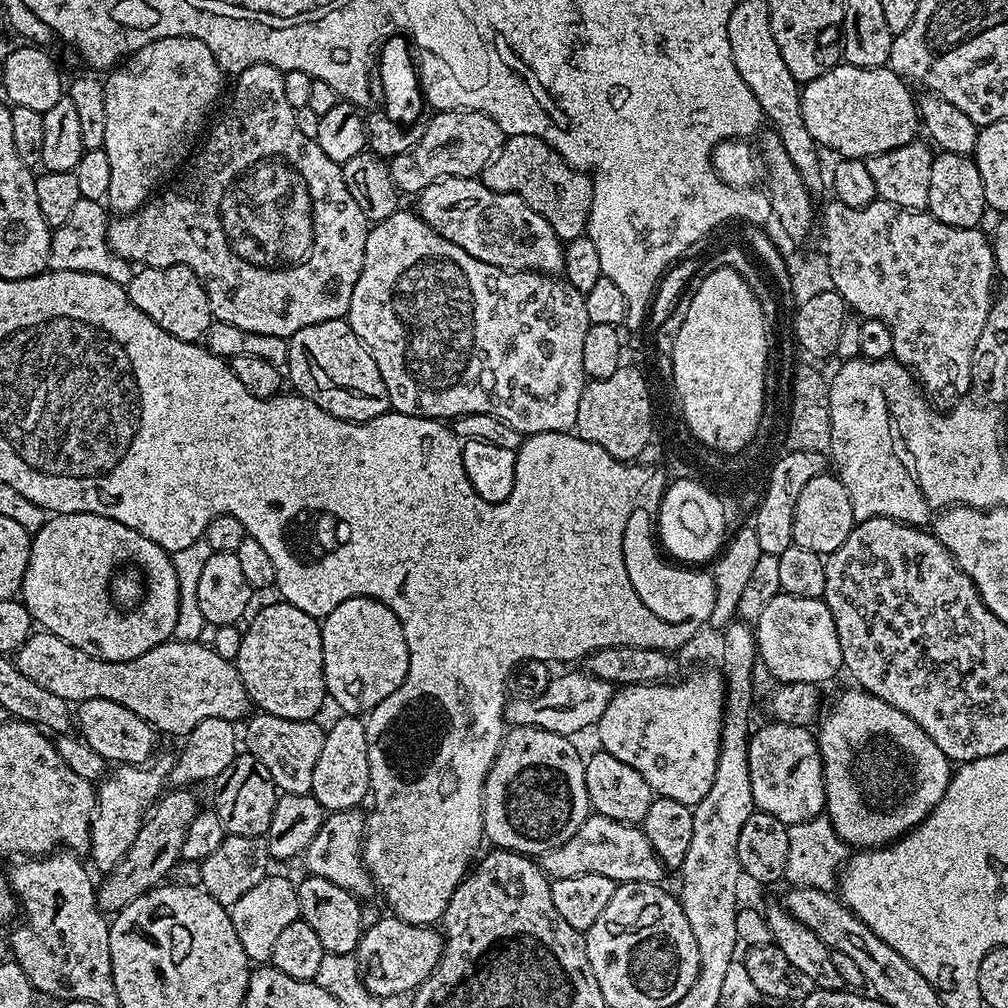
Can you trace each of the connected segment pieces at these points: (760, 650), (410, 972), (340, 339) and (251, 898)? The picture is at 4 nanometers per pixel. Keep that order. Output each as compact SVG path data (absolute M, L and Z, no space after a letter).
M779 594L766 603L754 623L754 631L759 663L763 667L765 664L769 674L780 684L806 682L820 686L823 680L841 671L844 659L842 646L838 646L838 630L823 599Z
M385 914L381 920L376 920L373 924L371 921L365 927L360 945L356 947L354 955L360 964L360 977L364 980L366 990L370 990L370 994L375 996L387 998L387 996L400 996L403 992L415 993L421 982L436 969L443 952L444 937L435 927L411 924L405 920L399 920L397 916Z
M347 319L318 322L314 326L302 326L288 341L288 363L286 376L293 384L295 391L310 402L314 402L322 410L326 410L334 418L352 420L361 424L367 420L378 418L382 413L389 411L390 405L386 394L386 382L382 382L382 374L378 374L378 366L374 358L366 350L366 346L354 334L348 325Z
M269 874L238 898L230 906L234 930L238 933L238 942L242 942L242 950L246 950L249 961L256 966L264 966L269 963L274 954L274 945L282 930L290 926L290 922L300 919L300 907L298 906L298 894L296 884L288 881L284 876Z

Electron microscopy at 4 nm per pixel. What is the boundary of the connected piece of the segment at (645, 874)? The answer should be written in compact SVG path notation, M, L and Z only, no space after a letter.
M590 814L562 846L544 853L542 867L552 880L578 874L602 874L622 884L660 884L666 869L654 854L643 827L623 824L614 818Z

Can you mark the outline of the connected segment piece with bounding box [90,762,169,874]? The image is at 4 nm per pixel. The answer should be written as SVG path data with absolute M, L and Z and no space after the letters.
M156 763L116 766L99 781L96 814L92 817L90 857L100 874L106 874L115 864L122 862L126 850L134 846L134 838L138 838L138 830L144 824L146 813L165 791L169 765Z

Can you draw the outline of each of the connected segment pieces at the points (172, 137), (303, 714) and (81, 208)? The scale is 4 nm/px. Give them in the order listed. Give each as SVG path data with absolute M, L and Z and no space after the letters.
M189 36L158 38L107 73L103 150L110 160L106 204L113 213L137 212L165 183L163 180L180 163L185 163L189 155L188 140L201 135L204 119L224 88L224 79L226 73L214 58L210 46Z
M283 602L268 604L254 616L247 621L248 629L243 629L234 661L253 705L278 718L310 720L319 717L324 700L326 704L321 621L306 614L306 610Z
M80 199L72 213L66 217L66 222L62 222L62 226L58 226L52 233L48 268L54 272L74 270L86 274L102 274L102 278L110 278L110 282L127 286L134 275L134 268L108 244L109 219L109 213L101 201Z

